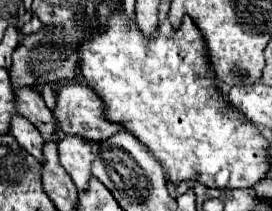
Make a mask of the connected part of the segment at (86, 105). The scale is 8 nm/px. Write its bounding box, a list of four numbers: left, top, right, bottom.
[54,83,124,141]

